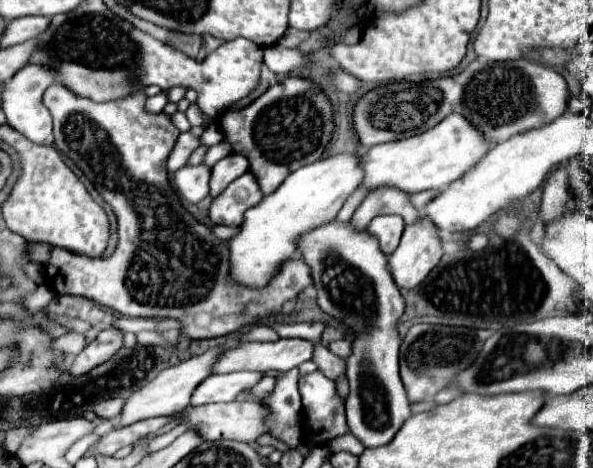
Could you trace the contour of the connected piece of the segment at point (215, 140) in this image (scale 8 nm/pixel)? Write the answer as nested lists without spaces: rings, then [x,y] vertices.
[[[211,124],[209,128],[205,128],[205,132],[199,136],[199,142],[201,142],[201,146],[219,144],[221,142],[221,130],[219,130],[219,126]]]

